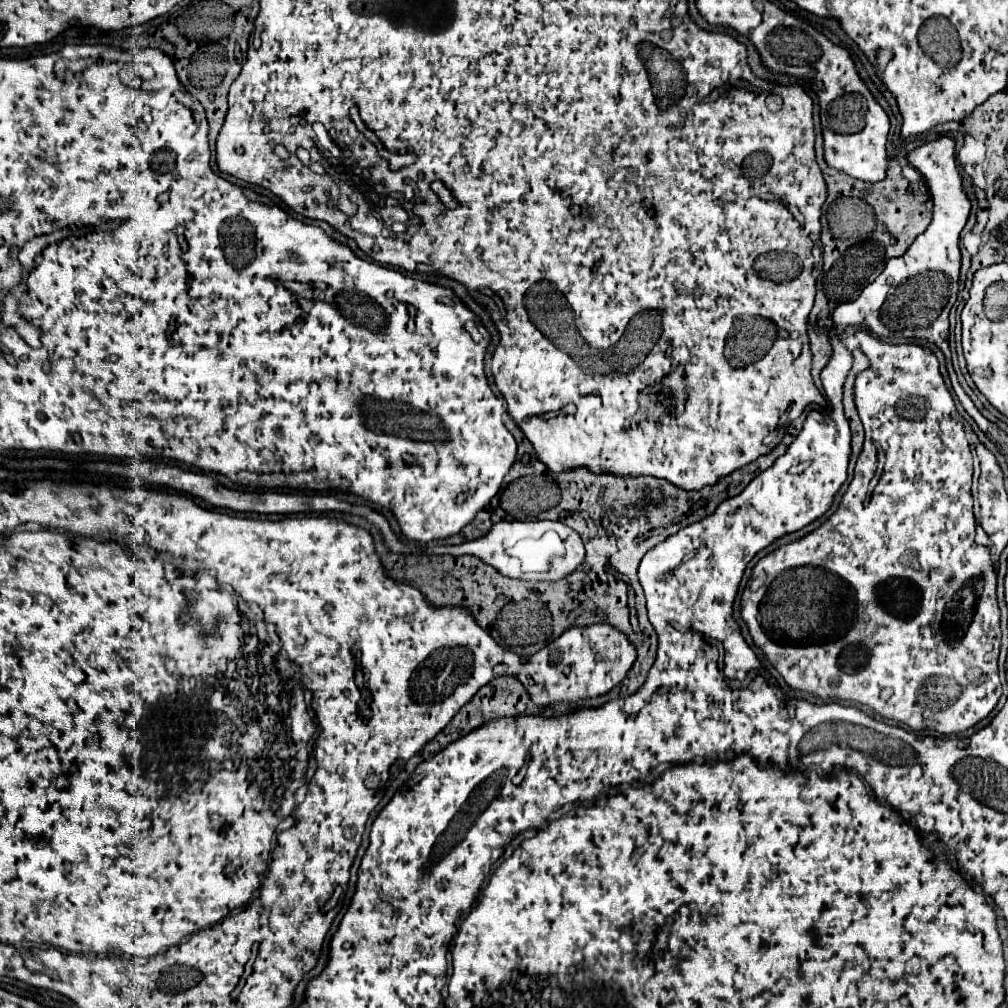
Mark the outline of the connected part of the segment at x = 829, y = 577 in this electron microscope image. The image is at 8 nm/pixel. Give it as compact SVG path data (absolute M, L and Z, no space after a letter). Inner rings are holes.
M864 330L856 332L856 336L860 336L860 348L862 348L862 352L868 356L870 366L866 368L866 372L862 372L862 374L856 376L856 384L854 384L854 400L856 400L856 408L858 408L860 420L862 420L864 430L866 430L866 438L868 438L868 440L864 441L862 451L857 459L854 469L854 478L843 495L838 510L836 510L836 512L834 512L822 526L818 526L814 532L806 534L804 538L794 540L794 542L790 542L790 544L784 544L784 546L776 548L774 552L766 554L764 558L758 560L758 564L756 564L754 570L752 570L752 578L750 578L750 582L748 582L748 590L742 592L742 600L740 600L740 616L742 616L742 620L746 622L746 626L748 626L750 634L752 634L754 644L766 654L766 658L768 658L768 660L772 662L772 666L782 674L782 678L788 682L788 686L790 686L792 690L808 692L808 694L814 694L814 696L818 696L818 698L852 700L852 702L858 702L858 704L864 704L864 706L872 708L878 716L884 716L884 718L902 722L902 724L910 726L912 730L936 730L936 732L940 732L940 734L956 734L956 732L964 732L964 730L968 730L970 726L974 726L976 722L984 720L984 718L992 712L992 708L998 704L998 700L1000 700L1000 697L1002 696L1002 684L998 673L998 656L1000 653L1002 631L1000 627L1000 608L998 608L998 600L996 600L996 568L994 568L994 562L992 562L992 558L990 558L990 550L988 550L986 546L974 544L974 536L976 536L976 526L978 526L978 524L976 524L976 520L974 520L973 498L970 493L973 479L973 461L970 444L968 440L966 440L966 434L964 434L962 418L960 418L960 414L956 412L954 400L952 400L950 392L946 390L946 384L944 384L942 374L940 374L940 370L938 370L938 360L936 360L936 356L934 356L928 348L924 348L924 346L920 346L920 344L898 344L898 346L894 346L894 344L884 344L884 342L876 340L874 336L870 336L870 334L864 332ZM872 442L874 442L876 446L880 446L880 448L884 450L884 454L886 454L886 464L884 464L884 470L882 470L882 476L880 476L876 488L868 488L869 482L874 477L878 461L877 448ZM974 670L978 670L982 678L972 678L970 674L972 674Z

